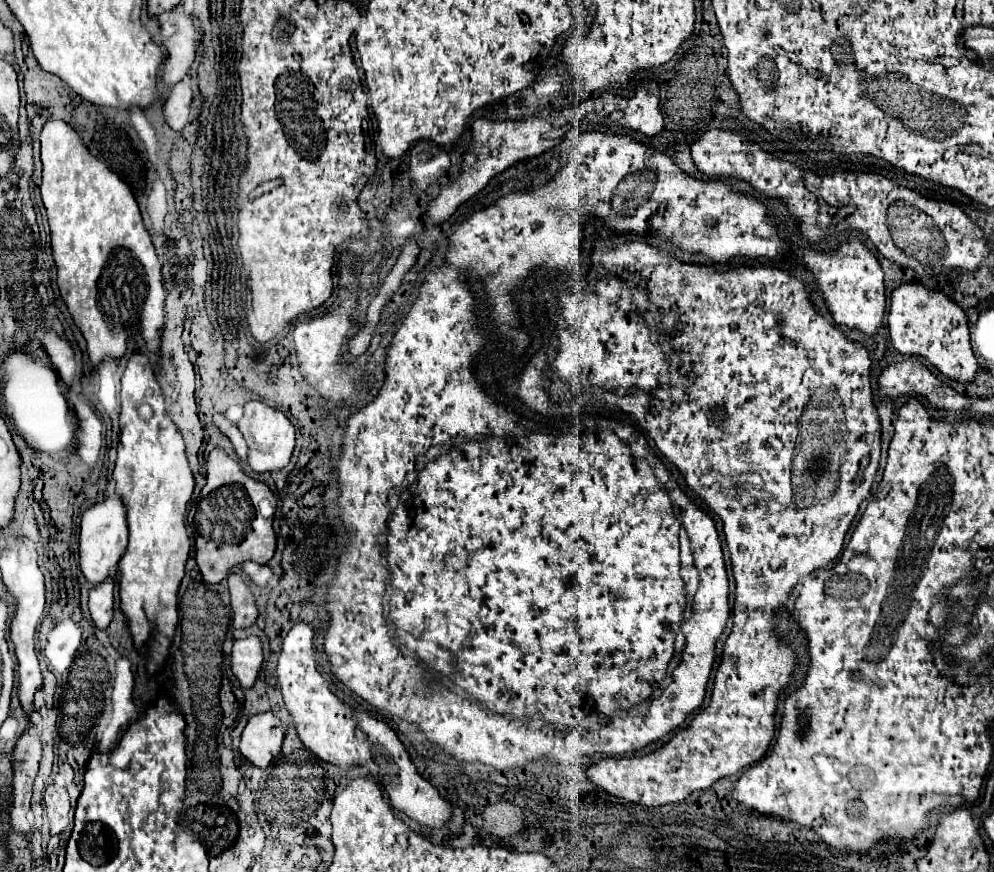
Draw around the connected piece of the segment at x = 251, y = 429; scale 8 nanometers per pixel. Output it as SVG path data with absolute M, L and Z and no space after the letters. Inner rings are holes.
M249 401L245 405L245 415L237 423L237 427L249 445L249 465L255 473L283 469L289 463L293 447L295 447L295 429L281 411L269 407L261 401Z

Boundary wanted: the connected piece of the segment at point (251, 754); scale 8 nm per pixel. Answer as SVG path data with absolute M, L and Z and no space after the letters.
M271 711L257 713L247 721L243 729L239 751L249 763L265 769L279 755L283 737L285 729L281 719L277 719Z

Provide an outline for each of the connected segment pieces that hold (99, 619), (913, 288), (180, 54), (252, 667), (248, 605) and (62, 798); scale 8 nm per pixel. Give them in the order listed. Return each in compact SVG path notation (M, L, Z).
M111 573L103 583L95 585L89 595L89 613L93 623L99 629L107 629L113 617L113 603L115 603L115 573Z
M917 281L901 283L891 293L891 307L887 319L893 347L899 353L921 355L943 375L955 377L959 381L971 381L975 377L977 361L969 345L967 315L943 291L931 289Z
M181 3L171 11L161 13L159 23L163 45L167 51L163 81L167 85L175 85L183 79L183 75L191 69L195 61L201 31L195 25L195 17L187 15Z
M249 635L245 639L237 639L233 643L231 653L231 671L235 671L235 677L239 679L241 687L253 687L261 667L263 667L263 643L259 641L259 637Z
M239 573L229 575L229 593L231 593L235 629L251 627L259 617L259 609L255 603L255 595L251 593L249 585Z
M51 783L45 791L43 801L45 801L49 825L51 825L51 835L61 833L69 825L69 795L67 795L67 789L57 785L57 783Z

